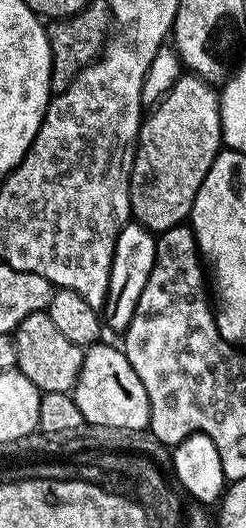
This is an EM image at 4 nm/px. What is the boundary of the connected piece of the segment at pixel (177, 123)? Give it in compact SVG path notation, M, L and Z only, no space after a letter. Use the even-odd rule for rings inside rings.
M186 72L143 117L142 127L138 129L138 141L134 148L134 163L130 173L130 213L137 225L151 232L161 232L183 225L189 219L196 192L200 184L204 184L204 176L208 176L212 160L224 146L219 101L219 91L211 83Z

